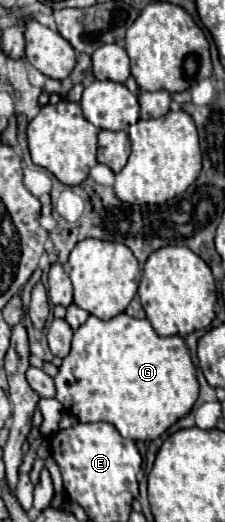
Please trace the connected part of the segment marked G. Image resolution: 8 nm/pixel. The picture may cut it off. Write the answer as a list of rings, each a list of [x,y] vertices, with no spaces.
[[[119,314],[111,320],[99,320],[89,316],[89,320],[73,334],[73,346],[69,356],[63,358],[59,374],[55,376],[57,400],[69,410],[79,422],[109,422],[123,438],[131,440],[155,440],[179,418],[187,416],[193,408],[199,384],[195,366],[181,336],[159,336],[149,320],[137,320],[127,314]]]

